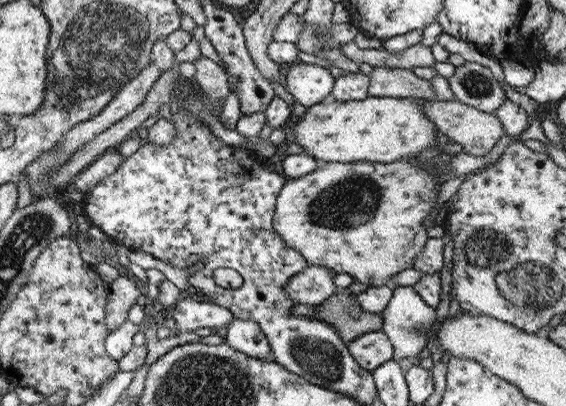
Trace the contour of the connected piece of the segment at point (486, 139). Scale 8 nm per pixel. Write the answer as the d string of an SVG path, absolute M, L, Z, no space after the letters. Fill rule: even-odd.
M436 99L424 101L422 107L429 121L432 121L442 134L447 135L451 141L462 145L464 151L474 157L482 157L490 153L505 135L503 124L496 115L479 111L465 103Z

